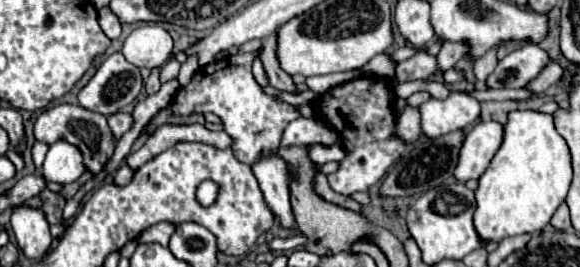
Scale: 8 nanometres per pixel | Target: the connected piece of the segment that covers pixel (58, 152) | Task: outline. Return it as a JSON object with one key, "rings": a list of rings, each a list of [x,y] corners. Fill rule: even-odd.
{"rings":[[[59,140],[49,146],[49,152],[43,162],[43,178],[47,182],[69,184],[79,180],[83,172],[85,172],[83,154],[77,146],[65,140]]]}

